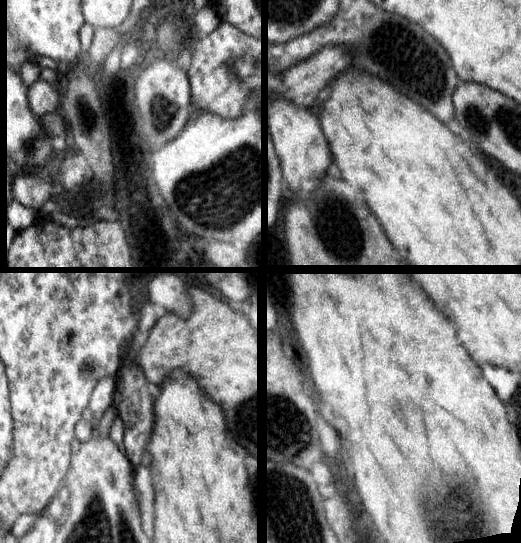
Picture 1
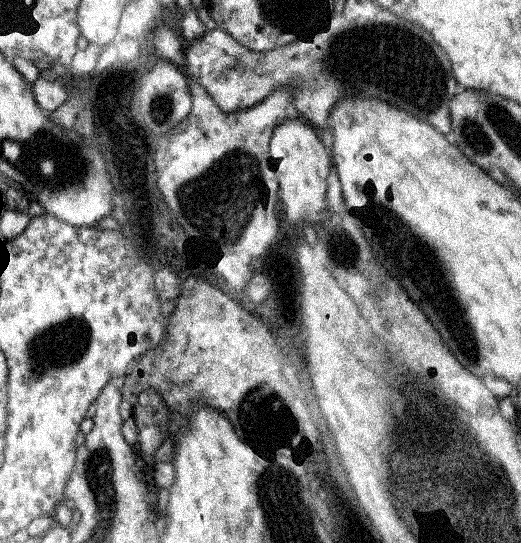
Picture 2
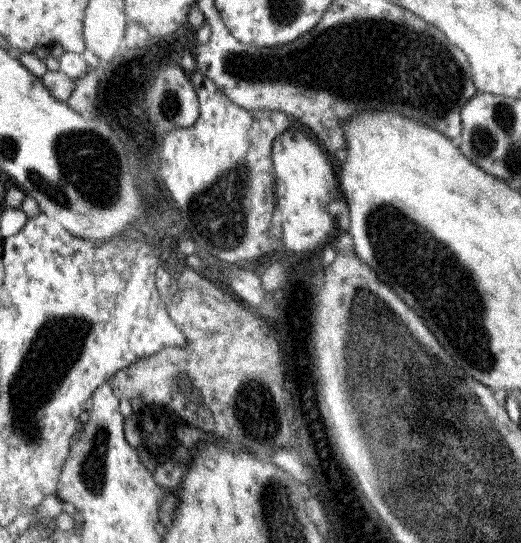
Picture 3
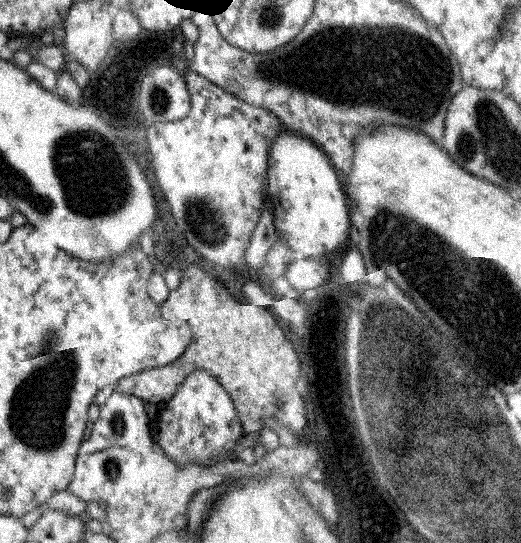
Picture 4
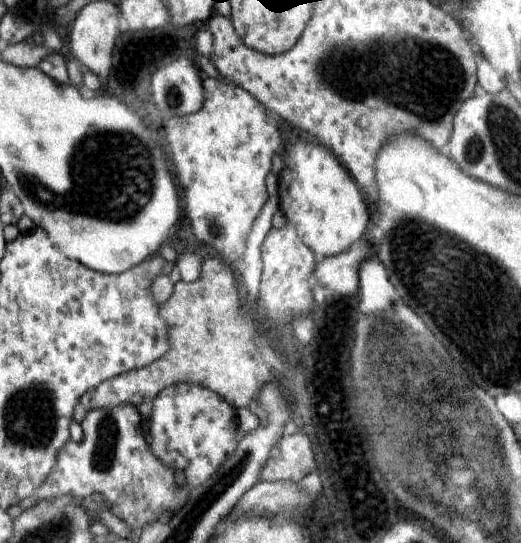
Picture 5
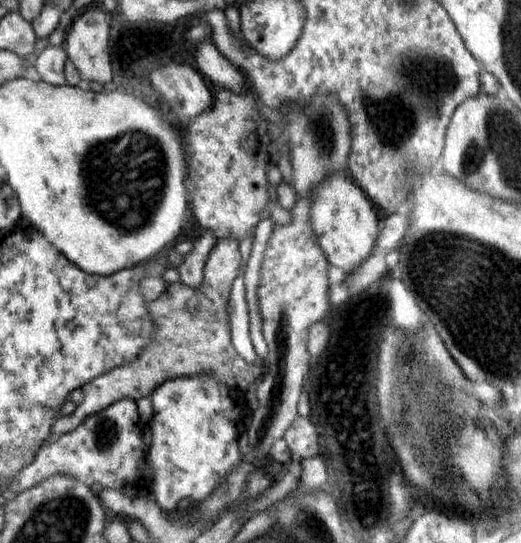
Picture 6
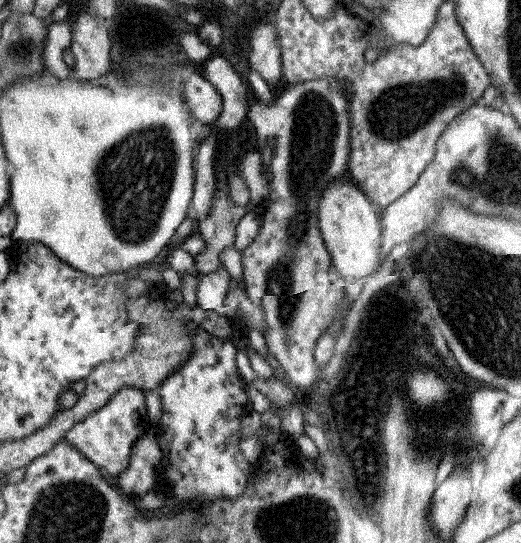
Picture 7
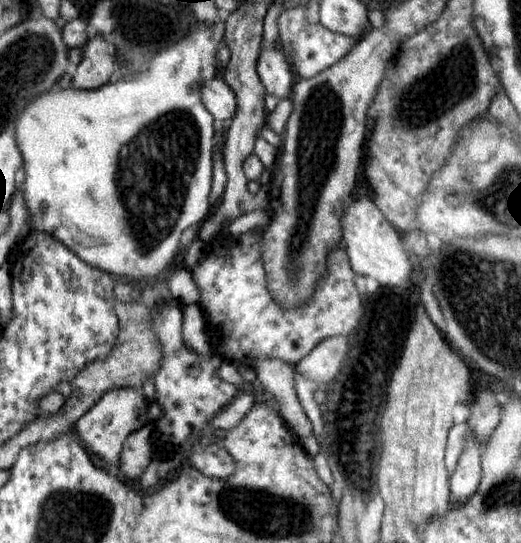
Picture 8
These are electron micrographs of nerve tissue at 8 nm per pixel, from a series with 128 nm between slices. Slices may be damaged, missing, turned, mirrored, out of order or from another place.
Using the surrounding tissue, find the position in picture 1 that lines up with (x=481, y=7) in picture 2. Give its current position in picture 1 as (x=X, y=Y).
(x=488, y=0)

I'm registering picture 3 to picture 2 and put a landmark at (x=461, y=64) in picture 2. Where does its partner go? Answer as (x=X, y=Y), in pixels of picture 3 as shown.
(x=473, y=71)

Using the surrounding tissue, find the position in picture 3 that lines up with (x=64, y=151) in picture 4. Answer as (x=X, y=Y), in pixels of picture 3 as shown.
(x=77, y=148)

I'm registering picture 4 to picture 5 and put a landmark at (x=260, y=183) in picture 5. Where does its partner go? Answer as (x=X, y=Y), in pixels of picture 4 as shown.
(x=251, y=184)

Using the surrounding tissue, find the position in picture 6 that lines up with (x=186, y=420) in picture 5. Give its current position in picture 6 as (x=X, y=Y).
(x=188, y=417)

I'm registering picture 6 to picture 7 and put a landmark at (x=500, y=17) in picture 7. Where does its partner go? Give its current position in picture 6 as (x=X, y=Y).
(x=492, y=7)

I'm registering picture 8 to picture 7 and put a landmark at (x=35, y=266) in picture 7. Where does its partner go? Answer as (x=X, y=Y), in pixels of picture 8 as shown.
(x=38, y=265)

